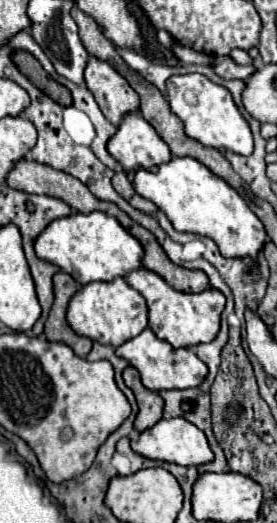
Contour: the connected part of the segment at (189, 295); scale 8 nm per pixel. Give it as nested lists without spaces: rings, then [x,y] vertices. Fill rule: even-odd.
[[[138,268],[126,274],[126,282],[146,298],[148,304],[148,328],[160,338],[170,342],[174,348],[188,348],[200,342],[210,342],[218,334],[220,314],[224,310],[224,294],[216,288],[208,288],[204,292],[180,292],[168,286],[156,272],[146,268]]]

